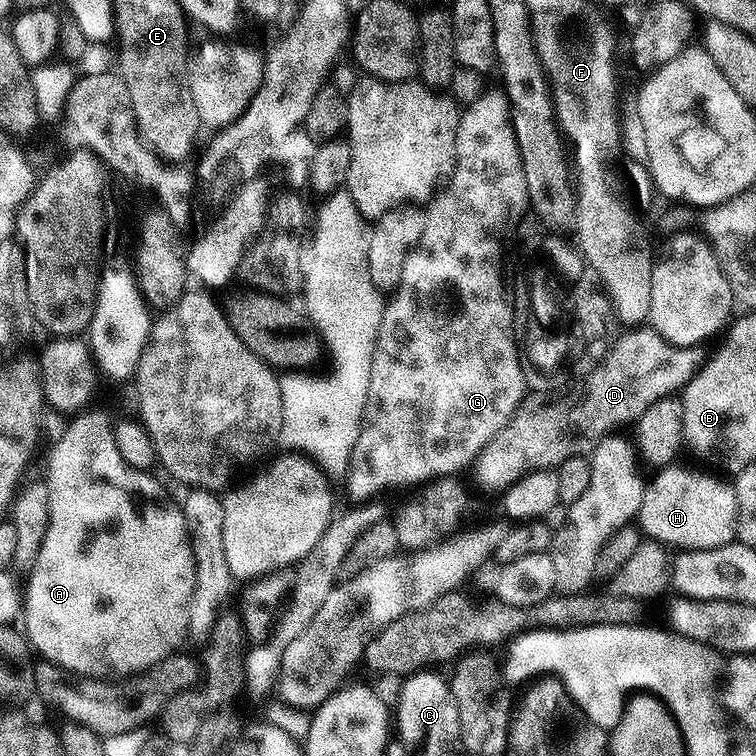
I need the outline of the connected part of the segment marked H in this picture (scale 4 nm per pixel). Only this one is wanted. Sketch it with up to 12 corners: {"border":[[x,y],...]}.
{"border":[[679,464],[645,487],[637,516],[678,550],[733,543],[733,483]]}

